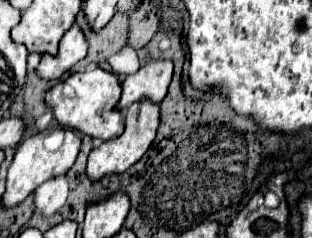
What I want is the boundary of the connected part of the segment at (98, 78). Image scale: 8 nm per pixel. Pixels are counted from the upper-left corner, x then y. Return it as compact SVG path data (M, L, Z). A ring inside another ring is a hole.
M87 69L71 73L69 77L61 79L57 85L47 89L45 105L61 127L79 131L93 139L109 141L123 133L123 117L115 109L119 97L121 97L121 85L117 75L103 69Z

